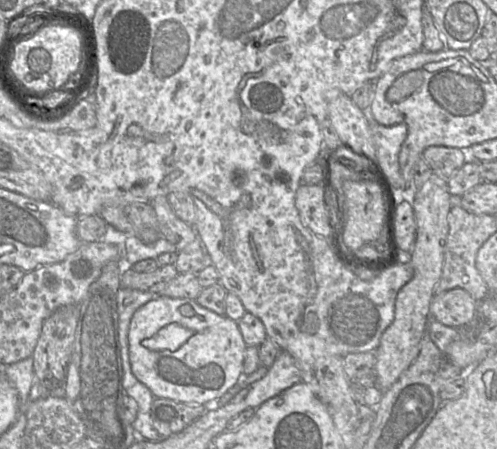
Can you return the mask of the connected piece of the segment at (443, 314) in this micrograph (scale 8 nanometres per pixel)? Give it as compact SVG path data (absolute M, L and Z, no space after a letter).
M453 288L434 295L430 304L430 317L440 323L457 328L468 328L478 315L479 302L466 290Z

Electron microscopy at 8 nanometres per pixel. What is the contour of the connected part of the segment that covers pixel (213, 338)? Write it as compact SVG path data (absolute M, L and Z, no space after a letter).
M155 296L134 312L128 341L131 370L156 398L184 404L213 405L229 390L235 390L243 377L247 345L237 321L202 307L193 299Z

